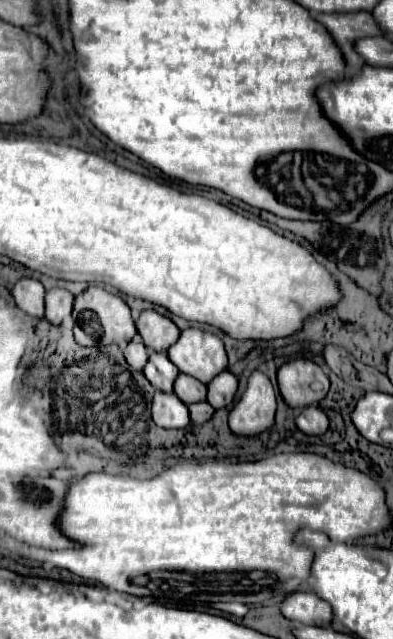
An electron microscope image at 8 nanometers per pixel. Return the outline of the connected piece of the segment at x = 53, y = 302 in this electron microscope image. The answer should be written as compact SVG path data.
M53 289L45 295L45 319L51 325L61 325L65 317L71 315L73 295L65 289Z

